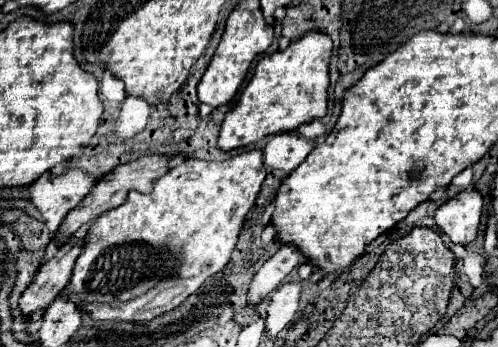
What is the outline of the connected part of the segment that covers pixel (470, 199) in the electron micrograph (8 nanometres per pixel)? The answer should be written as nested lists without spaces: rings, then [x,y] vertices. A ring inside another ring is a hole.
[[[462,190],[436,210],[434,222],[452,242],[470,244],[478,234],[480,216],[482,194],[478,190]]]

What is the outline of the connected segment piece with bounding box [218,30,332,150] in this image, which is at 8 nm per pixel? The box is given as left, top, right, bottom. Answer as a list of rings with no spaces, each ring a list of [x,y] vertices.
[[[310,30],[294,40],[286,50],[278,50],[258,60],[254,76],[240,94],[240,102],[226,114],[218,138],[222,150],[248,146],[268,134],[296,130],[304,122],[322,118],[328,110],[328,64],[332,40],[322,30]]]

